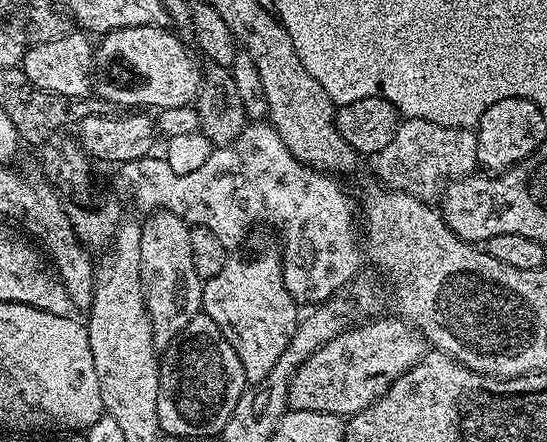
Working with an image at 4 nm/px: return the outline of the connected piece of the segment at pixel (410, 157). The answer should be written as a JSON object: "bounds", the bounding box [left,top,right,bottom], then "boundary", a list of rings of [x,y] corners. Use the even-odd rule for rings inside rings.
{"bounds":[371,118,478,202],"boundary":[[[408,118],[402,119],[397,125],[395,130],[395,138],[391,138],[391,142],[387,146],[383,146],[383,150],[379,150],[377,155],[372,157],[371,164],[373,168],[377,171],[377,176],[382,180],[384,187],[386,189],[392,190],[394,192],[405,192],[407,195],[415,196],[419,200],[426,202],[432,201],[432,196],[436,197],[438,193],[444,189],[445,185],[455,181],[460,180],[463,176],[468,176],[478,167],[477,163],[477,133],[472,128],[452,128],[451,126],[439,126],[439,122],[427,122],[426,120],[410,120]]]}

